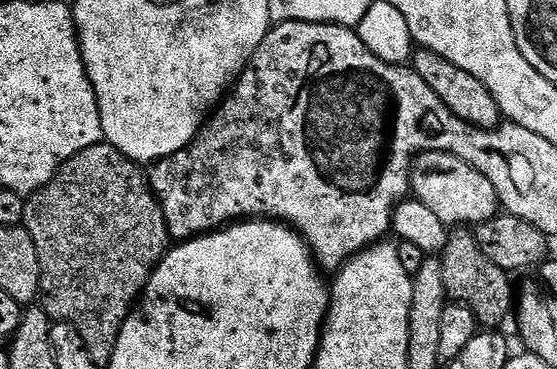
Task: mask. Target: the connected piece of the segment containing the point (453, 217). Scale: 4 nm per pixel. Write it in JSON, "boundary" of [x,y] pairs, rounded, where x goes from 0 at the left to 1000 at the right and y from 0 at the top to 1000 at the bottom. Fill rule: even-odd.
{"boundary":[[[799,409],[749,417],[740,447],[736,518],[758,556],[765,556],[765,566],[774,566],[786,585],[786,599],[806,610],[860,610],[899,569],[898,531],[890,526],[887,501],[880,501],[858,458]]]}

